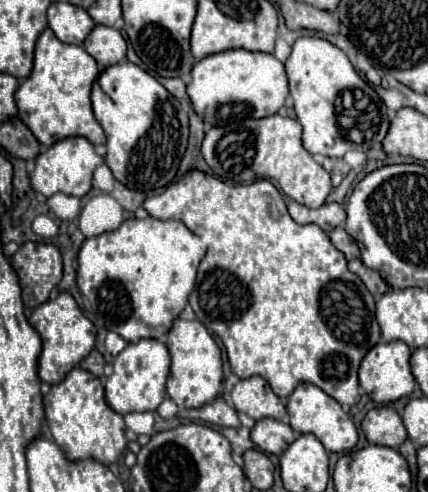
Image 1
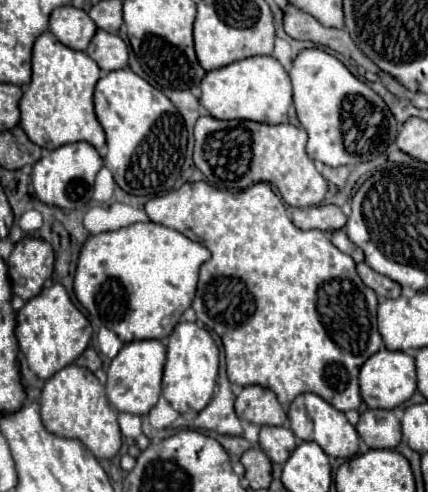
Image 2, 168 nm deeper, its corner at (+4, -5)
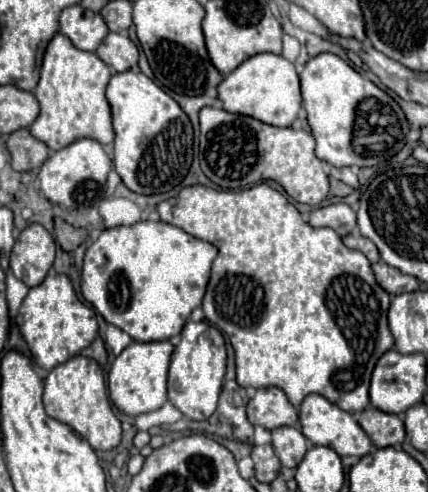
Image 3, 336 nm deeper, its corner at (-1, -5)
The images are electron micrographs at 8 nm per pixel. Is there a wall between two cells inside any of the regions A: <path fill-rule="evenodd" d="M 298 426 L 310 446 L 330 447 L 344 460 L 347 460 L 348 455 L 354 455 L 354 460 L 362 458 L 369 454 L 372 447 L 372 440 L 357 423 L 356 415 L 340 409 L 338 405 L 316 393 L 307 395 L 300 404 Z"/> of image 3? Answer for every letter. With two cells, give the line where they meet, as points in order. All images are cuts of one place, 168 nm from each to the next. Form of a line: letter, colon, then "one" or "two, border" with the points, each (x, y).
A: one

